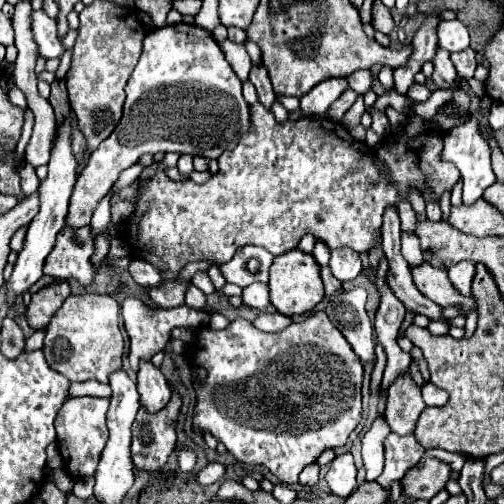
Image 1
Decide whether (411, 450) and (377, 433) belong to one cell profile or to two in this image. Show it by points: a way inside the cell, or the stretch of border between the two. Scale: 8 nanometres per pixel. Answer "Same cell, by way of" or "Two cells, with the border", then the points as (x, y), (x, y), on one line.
Two cells, with the border (376, 481), (376, 478), (378, 478), (378, 476), (382, 474), (385, 466), (384, 442), (386, 441), (387, 435), (390, 435), (392, 432)

